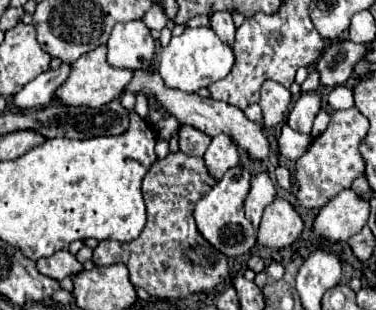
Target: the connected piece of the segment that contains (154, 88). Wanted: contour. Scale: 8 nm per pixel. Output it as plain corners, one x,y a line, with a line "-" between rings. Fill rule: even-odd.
139,69
133,73
133,79
129,81
129,85
123,89
125,91
131,91
135,95
143,93
147,97
153,97
161,107
165,107
181,125
191,125
203,133
207,133
209,137
215,137
219,133
225,133
229,137
233,137
233,141
237,145
241,145
253,159
267,159
269,157
269,141
267,137
263,135
263,127
259,127
257,123
249,121
241,109
233,107
233,105
227,105
223,101
215,101
215,99
203,99
199,97
197,93
183,93
179,89
167,89
159,77
159,73
155,71
147,71
147,69

